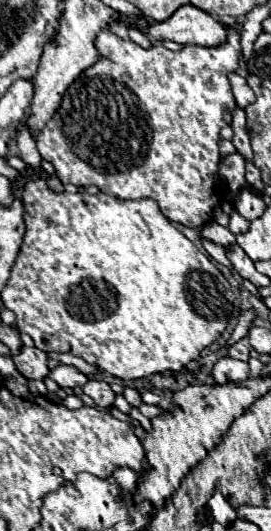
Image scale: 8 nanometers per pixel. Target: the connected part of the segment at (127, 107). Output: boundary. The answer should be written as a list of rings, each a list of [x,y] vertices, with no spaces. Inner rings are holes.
[[[233,25],[227,29],[227,39],[221,43],[221,45],[215,45],[215,47],[201,47],[201,45],[183,45],[183,49],[179,53],[175,51],[169,51],[167,47],[163,47],[161,43],[153,45],[151,49],[143,49],[139,47],[137,43],[129,41],[129,39],[121,39],[117,37],[115,33],[111,31],[103,31],[99,33],[99,37],[95,39],[95,47],[99,51],[99,61],[95,65],[91,65],[89,69],[85,69],[73,83],[71,87],[65,91],[63,99],[61,99],[61,105],[59,109],[55,111],[55,115],[45,123],[45,127],[39,131],[37,135],[37,149],[39,149],[39,155],[49,161],[59,179],[63,183],[73,183],[77,187],[87,187],[87,185],[95,185],[99,187],[99,191],[103,193],[111,193],[119,199],[143,199],[143,197],[151,197],[159,203],[159,209],[161,213],[169,219],[169,221],[177,221],[185,227],[191,227],[191,229],[199,229],[203,227],[205,223],[209,223],[209,219],[213,217],[213,207],[217,203],[223,201],[225,197],[225,187],[221,185],[221,179],[219,179],[219,161],[221,161],[221,155],[219,155],[219,131],[223,125],[229,125],[231,123],[231,111],[237,107],[235,103],[235,97],[231,93],[231,85],[229,85],[229,79],[227,75],[231,71],[237,71],[239,67],[239,57],[241,57],[241,33],[239,29]]]

